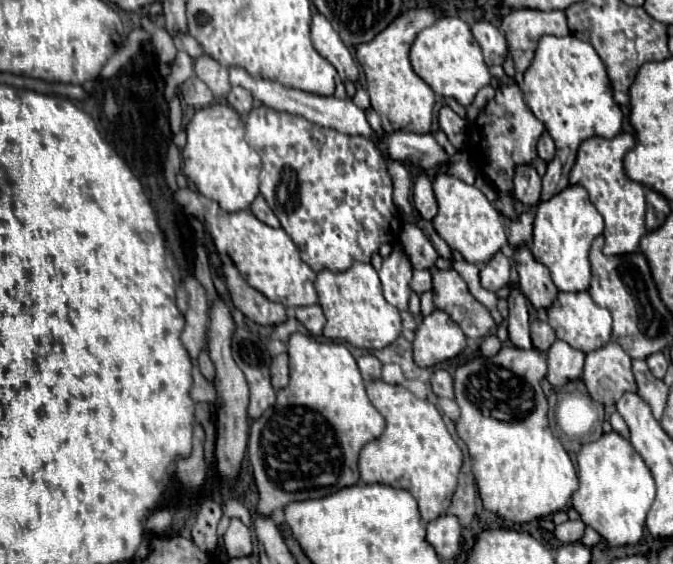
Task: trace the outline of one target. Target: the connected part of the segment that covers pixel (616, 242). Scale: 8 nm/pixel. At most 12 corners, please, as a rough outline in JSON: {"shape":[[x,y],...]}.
{"shape":[[629,133],[581,143],[569,173],[605,219],[605,255],[639,247],[645,191]]}

